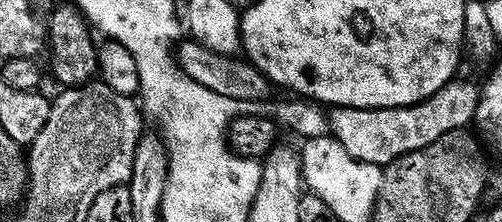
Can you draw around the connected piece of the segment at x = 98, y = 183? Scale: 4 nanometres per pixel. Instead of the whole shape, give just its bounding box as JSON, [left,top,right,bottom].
[28,81,145,206]

